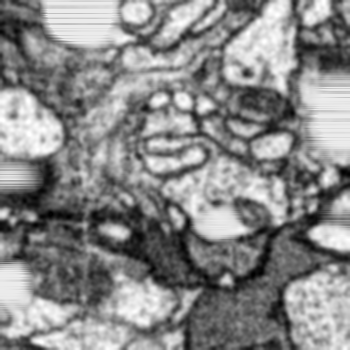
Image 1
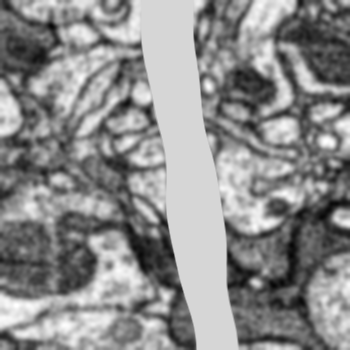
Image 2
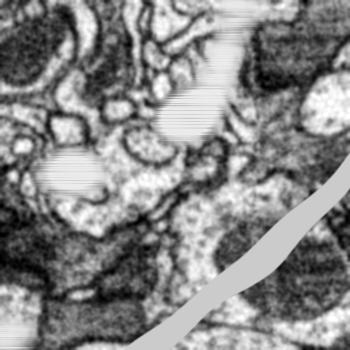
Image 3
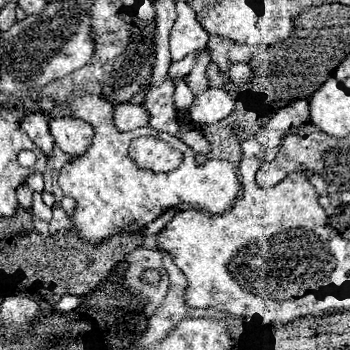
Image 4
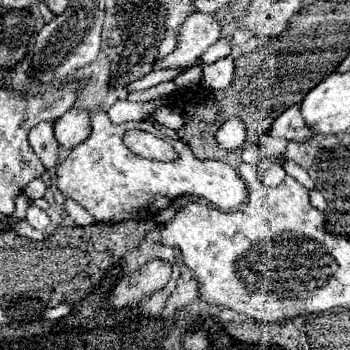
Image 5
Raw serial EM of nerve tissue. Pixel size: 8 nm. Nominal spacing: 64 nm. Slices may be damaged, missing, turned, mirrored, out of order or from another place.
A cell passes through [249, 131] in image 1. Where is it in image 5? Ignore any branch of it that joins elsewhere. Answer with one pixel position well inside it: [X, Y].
[121, 112]

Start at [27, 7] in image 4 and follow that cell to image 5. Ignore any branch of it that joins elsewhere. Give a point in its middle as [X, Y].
[58, 2]

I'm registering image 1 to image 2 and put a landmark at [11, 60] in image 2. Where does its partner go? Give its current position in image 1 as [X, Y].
[31, 65]

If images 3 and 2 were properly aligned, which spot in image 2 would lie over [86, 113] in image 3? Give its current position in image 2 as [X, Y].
[259, 110]

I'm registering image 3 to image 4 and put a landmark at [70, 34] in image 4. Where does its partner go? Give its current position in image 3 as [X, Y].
[66, 29]

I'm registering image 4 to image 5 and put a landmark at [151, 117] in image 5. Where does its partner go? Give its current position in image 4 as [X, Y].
[162, 121]

